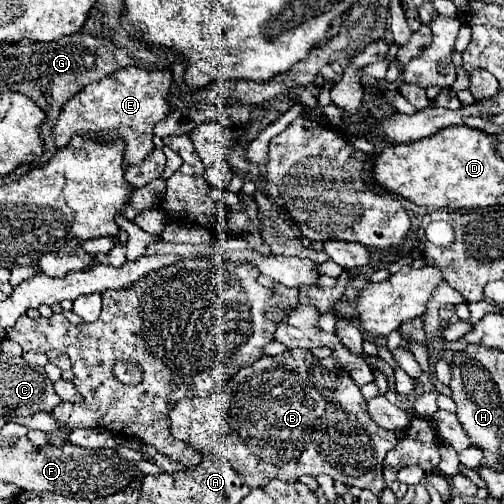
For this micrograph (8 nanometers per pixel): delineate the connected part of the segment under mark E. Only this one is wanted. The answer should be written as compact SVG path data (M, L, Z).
M124 68L106 76L100 82L88 84L84 90L74 94L62 108L54 128L52 138L58 148L64 148L72 136L82 134L90 138L108 138L108 140L124 140L124 168L140 164L154 150L152 130L154 124L168 116L168 90L172 84L170 70L140 70L140 68Z

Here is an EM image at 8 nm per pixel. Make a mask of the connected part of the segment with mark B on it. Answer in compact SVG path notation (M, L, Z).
M300 348L286 350L278 356L264 354L254 364L240 368L240 372L236 372L236 376L232 376L232 380L224 384L224 390L218 394L178 400L168 412L168 418L172 422L170 432L176 440L194 446L202 458L216 456L230 460L230 464L240 470L242 476L250 476L258 482L268 482L272 478L298 482L300 476L316 478L318 474L326 474L334 482L362 490L366 488L376 496L380 496L384 490L382 460L398 442L394 432L388 432L372 422L360 388L352 378L346 376L334 356L320 360L310 350Z

